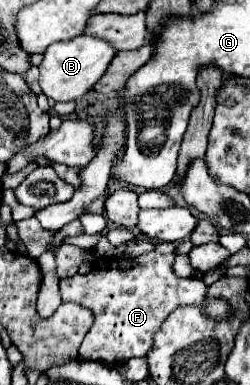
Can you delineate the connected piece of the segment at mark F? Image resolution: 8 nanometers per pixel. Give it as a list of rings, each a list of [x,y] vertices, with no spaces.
[[[157,244],[153,252],[137,256],[137,258],[99,258],[89,274],[77,274],[71,278],[61,280],[61,296],[63,302],[79,302],[87,308],[93,310],[95,322],[91,330],[87,332],[85,340],[79,346],[79,356],[85,360],[103,360],[107,364],[117,364],[135,356],[147,356],[147,350],[151,350],[153,342],[153,332],[163,324],[163,318],[171,314],[171,310],[179,306],[205,306],[205,312],[211,318],[225,318],[229,314],[229,306],[219,302],[219,300],[209,300],[207,298],[207,286],[201,280],[193,278],[179,278],[173,274],[173,264],[175,254],[173,254],[173,244]]]

